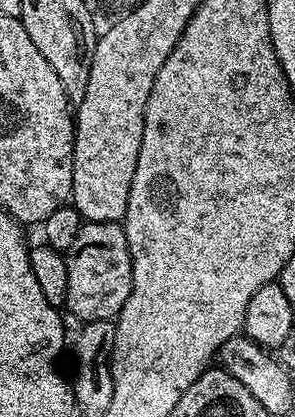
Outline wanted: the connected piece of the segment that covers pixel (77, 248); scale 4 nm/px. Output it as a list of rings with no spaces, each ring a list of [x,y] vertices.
[[[83,221],[76,241],[64,257],[68,268],[65,309],[71,310],[82,324],[117,319],[128,292],[132,292],[132,256],[125,229],[117,222]]]

